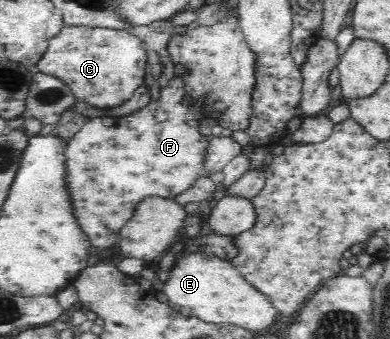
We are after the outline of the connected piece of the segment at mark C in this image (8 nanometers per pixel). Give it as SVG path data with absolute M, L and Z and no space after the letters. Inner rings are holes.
M73 25L63 26L59 35L49 39L37 65L40 73L65 83L76 101L111 107L129 99L144 84L146 61L147 51L141 39L127 30Z

